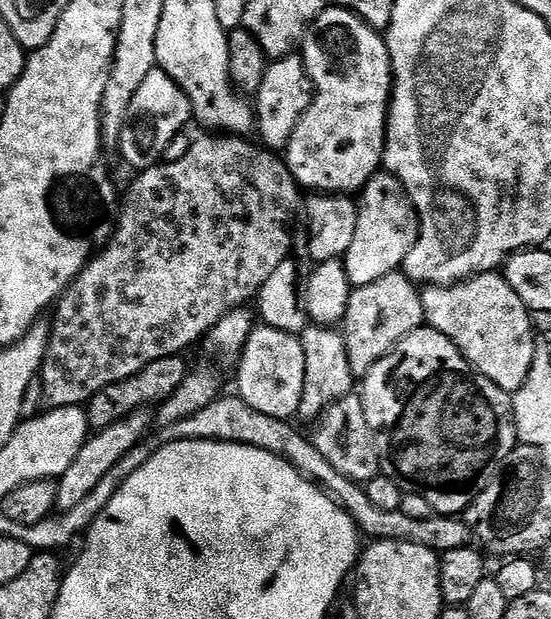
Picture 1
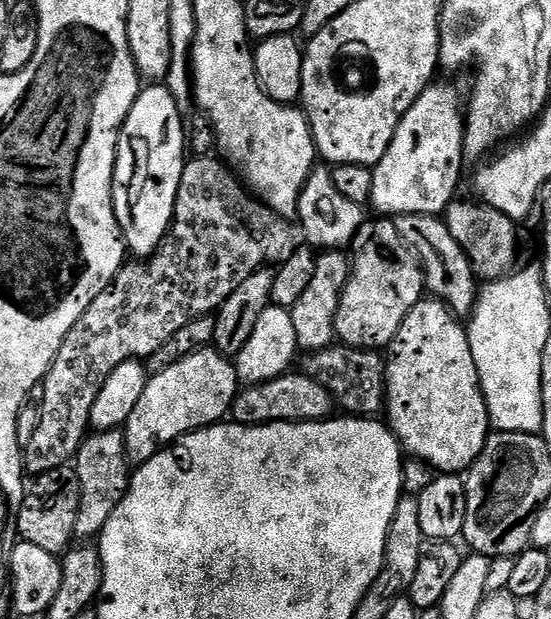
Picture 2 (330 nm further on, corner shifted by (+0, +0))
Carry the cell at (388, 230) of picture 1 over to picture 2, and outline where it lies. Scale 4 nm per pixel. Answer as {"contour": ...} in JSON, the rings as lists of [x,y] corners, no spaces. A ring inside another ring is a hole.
{"contour":[[[433,82],[401,118],[386,154],[372,168],[374,190],[370,201],[381,217],[440,216],[453,200],[460,184],[464,154],[466,104],[452,84]]]}

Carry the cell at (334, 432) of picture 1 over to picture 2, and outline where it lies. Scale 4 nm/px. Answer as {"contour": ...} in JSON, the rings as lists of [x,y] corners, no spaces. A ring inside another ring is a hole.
{"contour":[[[292,370],[283,376],[274,378],[270,382],[249,384],[241,387],[232,404],[231,419],[238,424],[302,424],[309,420],[327,420],[333,415],[334,401],[330,393],[314,378]]]}

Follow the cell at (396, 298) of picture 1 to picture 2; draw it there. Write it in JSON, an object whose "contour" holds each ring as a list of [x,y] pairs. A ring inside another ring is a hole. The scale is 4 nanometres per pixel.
{"contour":[[[376,218],[372,237],[357,250],[356,257],[351,257],[348,280],[339,292],[335,320],[339,343],[350,348],[387,349],[406,314],[410,314],[425,292],[420,269],[402,242],[395,223],[388,218]]]}

